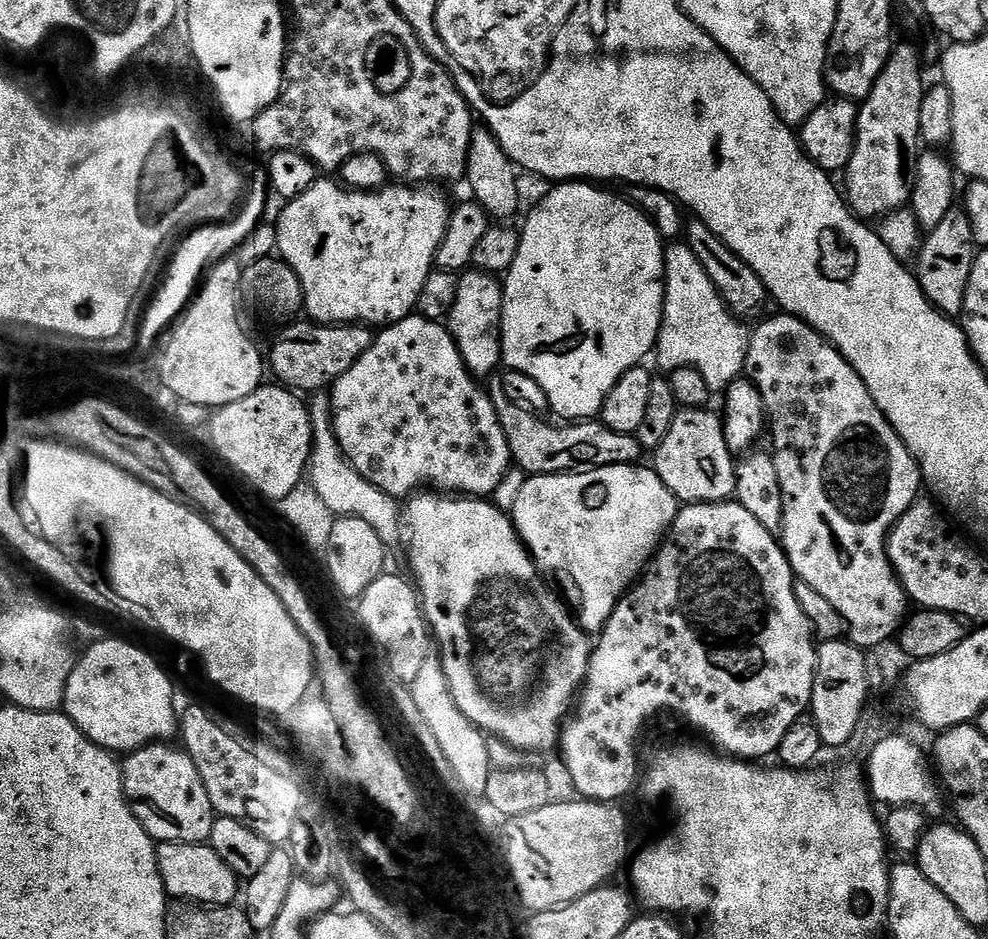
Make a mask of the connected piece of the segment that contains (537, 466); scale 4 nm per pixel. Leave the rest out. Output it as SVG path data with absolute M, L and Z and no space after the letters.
M488 384L488 396L494 402L498 422L506 430L506 442L510 442L513 465L528 476L558 476L562 472L589 472L606 466L635 464L641 458L642 449L633 434L618 434L599 422L564 422L547 424L528 408L508 400L500 384Z

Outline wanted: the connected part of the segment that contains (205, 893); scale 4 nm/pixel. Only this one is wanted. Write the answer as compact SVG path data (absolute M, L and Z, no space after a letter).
M211 843L206 844L165 844L156 850L156 862L164 883L164 891L176 902L191 902L197 906L228 906L237 899L241 881L218 858Z

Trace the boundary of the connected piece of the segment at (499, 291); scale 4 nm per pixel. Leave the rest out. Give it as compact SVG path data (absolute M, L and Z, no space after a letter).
M468 270L458 279L458 294L450 310L446 327L464 359L468 371L477 378L485 378L502 364L500 351L500 315L504 305L504 290L495 275Z

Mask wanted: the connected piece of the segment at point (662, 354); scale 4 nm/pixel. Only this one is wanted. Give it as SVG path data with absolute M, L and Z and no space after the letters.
M669 243L664 249L664 317L654 349L654 360L660 363L660 368L664 371L661 373L670 374L679 368L693 368L702 374L702 379L713 394L727 392L732 383L741 379L746 372L746 358L752 338L750 328L744 324L747 323L726 306L710 274L706 274L702 262L698 262L687 243Z

